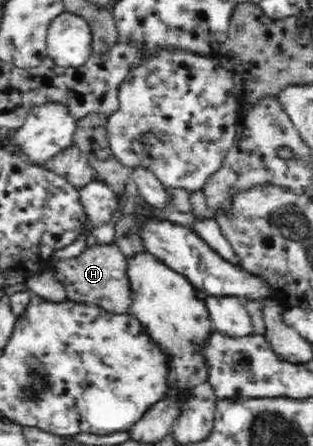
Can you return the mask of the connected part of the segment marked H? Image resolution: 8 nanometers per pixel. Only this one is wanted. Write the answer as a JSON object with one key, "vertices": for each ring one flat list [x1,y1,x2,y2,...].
{"vertices":[[115,241,92,245,74,257,60,258,52,262,52,270,57,280,66,287,68,297,72,297,75,302,94,304,116,315,130,313,132,288,127,273,127,257]]}

